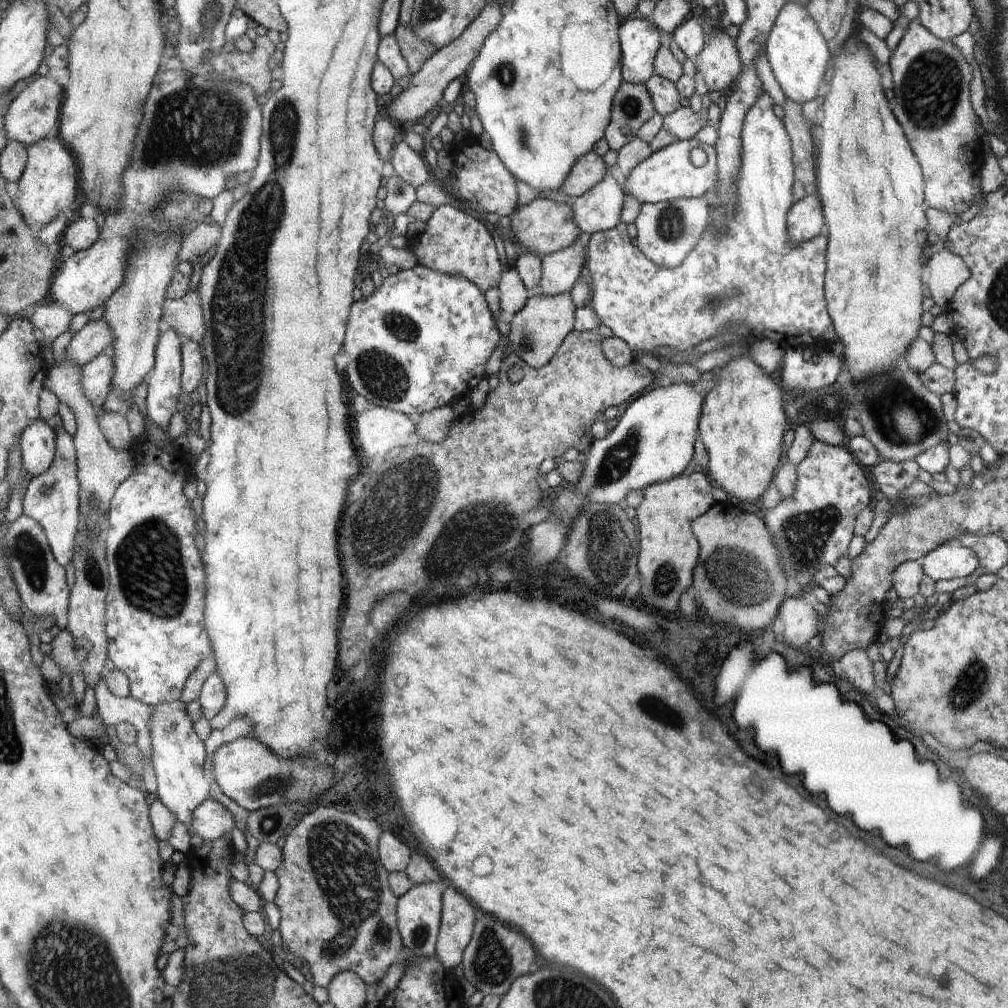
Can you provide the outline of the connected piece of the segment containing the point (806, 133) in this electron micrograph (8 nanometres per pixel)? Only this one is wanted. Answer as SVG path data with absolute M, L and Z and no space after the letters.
M786 97L781 109L784 113L781 121L791 140L793 163L797 166L801 160L814 154L813 138L811 137L813 128L802 114L801 105L792 99Z

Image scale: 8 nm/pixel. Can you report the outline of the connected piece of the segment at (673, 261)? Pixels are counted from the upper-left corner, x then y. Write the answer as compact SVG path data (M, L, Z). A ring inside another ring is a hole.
M704 197L672 199L659 203L644 203L636 217L636 246L658 266L680 266L709 226L707 200Z

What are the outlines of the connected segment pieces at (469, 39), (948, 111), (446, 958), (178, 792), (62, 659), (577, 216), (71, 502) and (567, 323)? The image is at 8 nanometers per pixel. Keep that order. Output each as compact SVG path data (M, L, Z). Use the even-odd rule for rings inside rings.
M499 4L486 5L480 14L468 25L460 38L453 40L448 46L434 52L424 64L411 75L410 83L406 89L392 99L387 107L387 114L391 120L398 122L415 122L418 118L426 116L430 110L443 100L446 87L459 76L462 76L471 66L472 61L478 56L486 37L494 32L502 18Z
M918 19L909 22L889 65L894 91L892 112L921 166L926 206L960 215L981 192L983 144L977 133L979 118L970 103L972 68L952 41L934 36Z
M452 885L443 890L441 923L435 948L435 956L446 971L452 972L463 959L463 952L470 942L476 916L476 906L472 904L458 889Z
M178 699L171 703L160 703L154 707L152 720L153 767L157 782L157 798L172 812L176 821L181 822L189 834L190 852L197 849L204 841L190 833L193 814L196 808L209 798L210 780L204 775L206 749L185 711L184 703Z
M67 629L55 631L55 637L50 642L49 657L58 664L61 674L70 679L75 706L78 707L84 700L88 686L81 675L82 655Z
M608 169L605 179L594 188L585 192L582 196L575 197L570 206L573 212L574 222L582 233L592 234L605 231L618 226L620 213L626 198L624 188L610 175Z
M52 425L52 428L56 433L54 460L46 472L32 478L28 483L22 506L23 514L35 520L42 527L54 558L58 564L65 567L67 562L73 560L75 534L81 524L78 510L80 489L73 437L63 427Z
M538 291L531 293L524 308L508 319L510 323L510 332L507 334L508 350L513 350L532 368L546 366L558 352L566 336L576 330L574 326L576 309L577 306L572 302L569 292L558 295L545 295Z

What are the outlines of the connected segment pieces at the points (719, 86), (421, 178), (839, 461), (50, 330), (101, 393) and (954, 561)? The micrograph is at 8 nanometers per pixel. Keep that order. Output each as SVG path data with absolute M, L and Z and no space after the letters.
M724 27L714 30L710 42L705 44L698 57L690 60L700 70L710 91L720 90L727 94L741 71L739 52L732 39L724 33Z
M404 141L394 145L390 161L396 174L415 190L432 180L432 171L424 156L414 152Z
M813 440L806 458L797 464L797 481L793 495L783 498L771 509L765 509L763 521L777 548L782 572L789 582L798 582L799 595L810 589L819 579L821 568L835 566L840 557L847 556L850 541L854 538L855 520L869 507L872 500L870 484L855 456L845 446L827 445Z
M43 302L41 305L31 309L29 313L34 331L42 333L41 345L43 346L47 356L52 352L51 344L64 332L68 331L70 320L73 316L69 310L62 305L46 306Z
M104 354L94 357L81 370L81 387L95 409L102 407L111 391L113 358Z
M950 542L936 547L922 557L920 564L923 573L936 583L967 577L979 568L976 553L960 542Z

